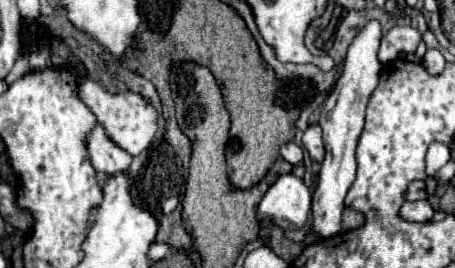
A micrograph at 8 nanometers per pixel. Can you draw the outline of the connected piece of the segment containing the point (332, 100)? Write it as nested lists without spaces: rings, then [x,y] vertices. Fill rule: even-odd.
[[[369,21],[353,39],[347,51],[347,59],[341,69],[341,77],[335,83],[329,99],[325,101],[319,117],[319,125],[323,129],[323,143],[325,143],[325,159],[319,171],[319,185],[313,193],[313,221],[309,225],[309,233],[315,233],[323,239],[329,235],[337,235],[341,231],[341,213],[345,209],[345,195],[355,181],[355,147],[359,135],[363,131],[365,121],[365,107],[369,103],[371,93],[379,83],[381,63],[377,59],[381,41],[381,25],[379,21]]]

